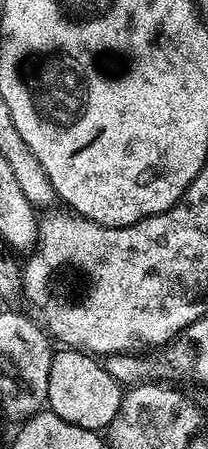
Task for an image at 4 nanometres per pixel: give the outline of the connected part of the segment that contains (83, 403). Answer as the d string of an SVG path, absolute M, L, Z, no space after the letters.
M67 347L53 352L46 405L51 412L66 419L66 423L97 431L107 430L114 415L118 415L121 396L121 385L104 370L95 356Z

